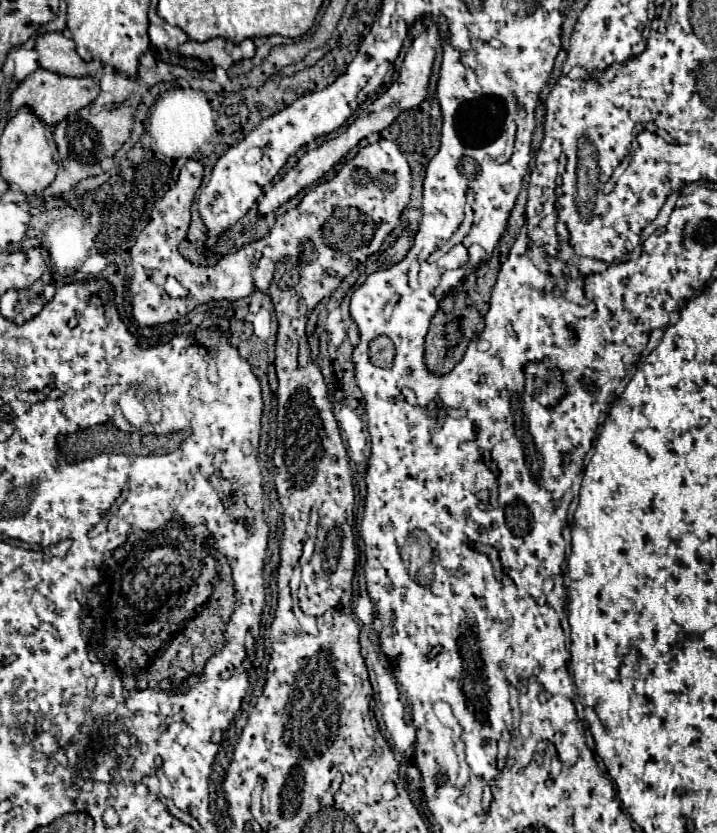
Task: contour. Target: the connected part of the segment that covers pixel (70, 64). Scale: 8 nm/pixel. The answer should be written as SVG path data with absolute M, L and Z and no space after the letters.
M56 31L38 35L36 51L40 67L60 75L72 75L72 77L96 75L96 71L102 67L100 61L84 61L76 53L74 41L68 39L64 33Z

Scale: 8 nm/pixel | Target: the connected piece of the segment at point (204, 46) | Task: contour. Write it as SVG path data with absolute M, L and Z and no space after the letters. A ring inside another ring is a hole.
M224 37L208 39L204 43L200 41L186 41L184 45L178 47L178 51L186 57L196 57L196 59L210 59L214 65L228 69L232 63L244 59L244 57L254 57L254 43L252 39L244 39L242 43L232 43Z

